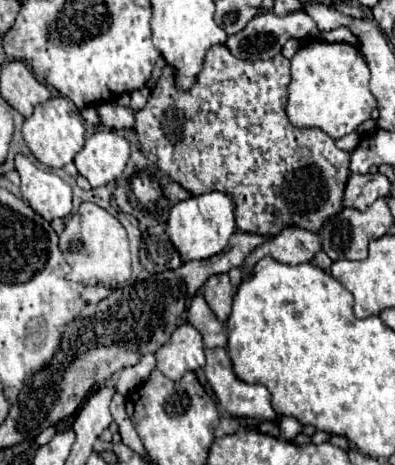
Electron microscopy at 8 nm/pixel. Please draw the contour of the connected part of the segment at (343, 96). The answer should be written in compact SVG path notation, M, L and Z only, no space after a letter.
M309 42L291 58L291 82L285 108L291 124L299 128L321 128L337 140L369 120L375 106L377 102L369 92L369 68L355 46L347 42Z

